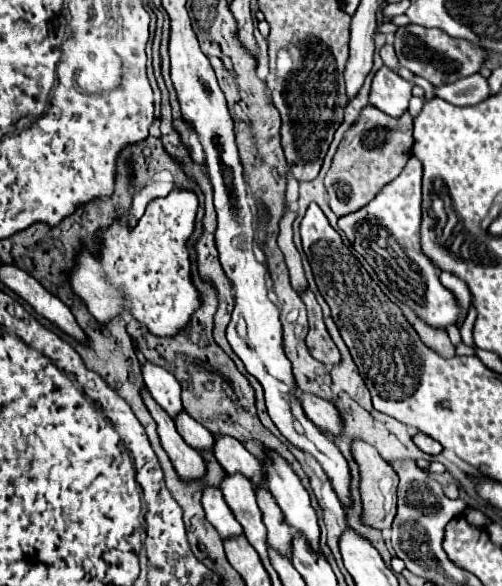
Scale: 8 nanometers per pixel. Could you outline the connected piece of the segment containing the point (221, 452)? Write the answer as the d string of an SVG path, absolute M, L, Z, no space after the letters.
M214 434L214 446L212 446L212 454L218 460L218 464L228 472L234 474L236 470L240 470L240 474L252 478L254 474L258 474L260 478L264 476L262 472L262 462L258 458L254 458L236 438L232 436L224 436L224 434Z

